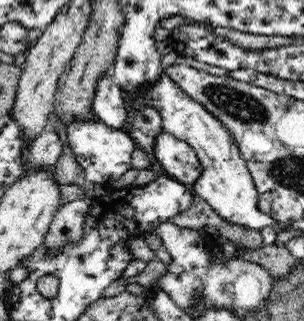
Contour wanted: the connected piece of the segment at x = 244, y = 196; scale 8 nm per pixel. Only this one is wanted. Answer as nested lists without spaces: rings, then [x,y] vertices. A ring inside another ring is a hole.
[[[162,72],[156,82],[138,86],[136,96],[144,100],[144,104],[160,112],[162,128],[166,133],[188,143],[196,151],[196,158],[201,166],[200,178],[196,178],[196,182],[190,187],[194,195],[203,198],[224,220],[244,228],[261,231],[274,224],[275,220],[258,206],[259,197],[255,181],[231,131],[214,114],[208,112],[200,102],[190,98],[165,72]]]

